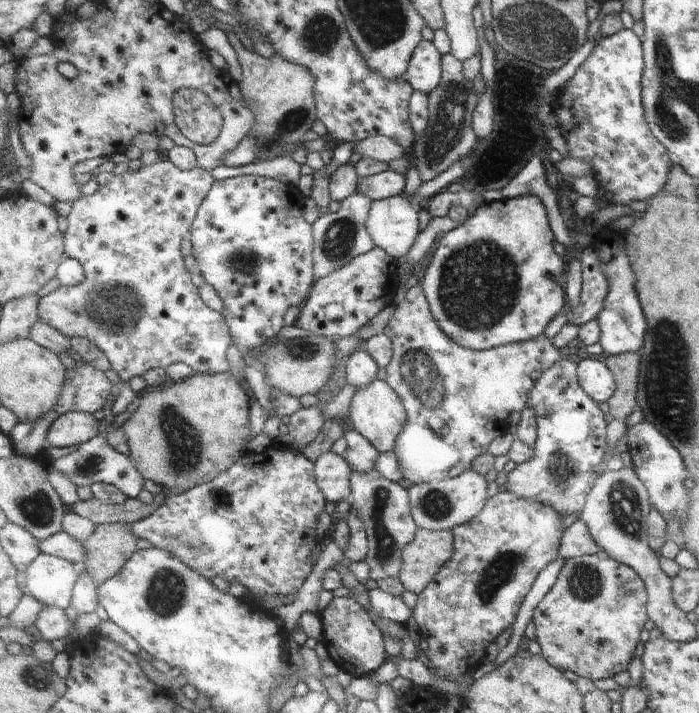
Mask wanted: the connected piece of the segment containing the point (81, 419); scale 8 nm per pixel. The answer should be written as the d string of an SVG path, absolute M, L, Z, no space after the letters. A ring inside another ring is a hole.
M80 411L61 415L49 430L49 442L61 448L79 448L99 435L100 422L93 414Z

